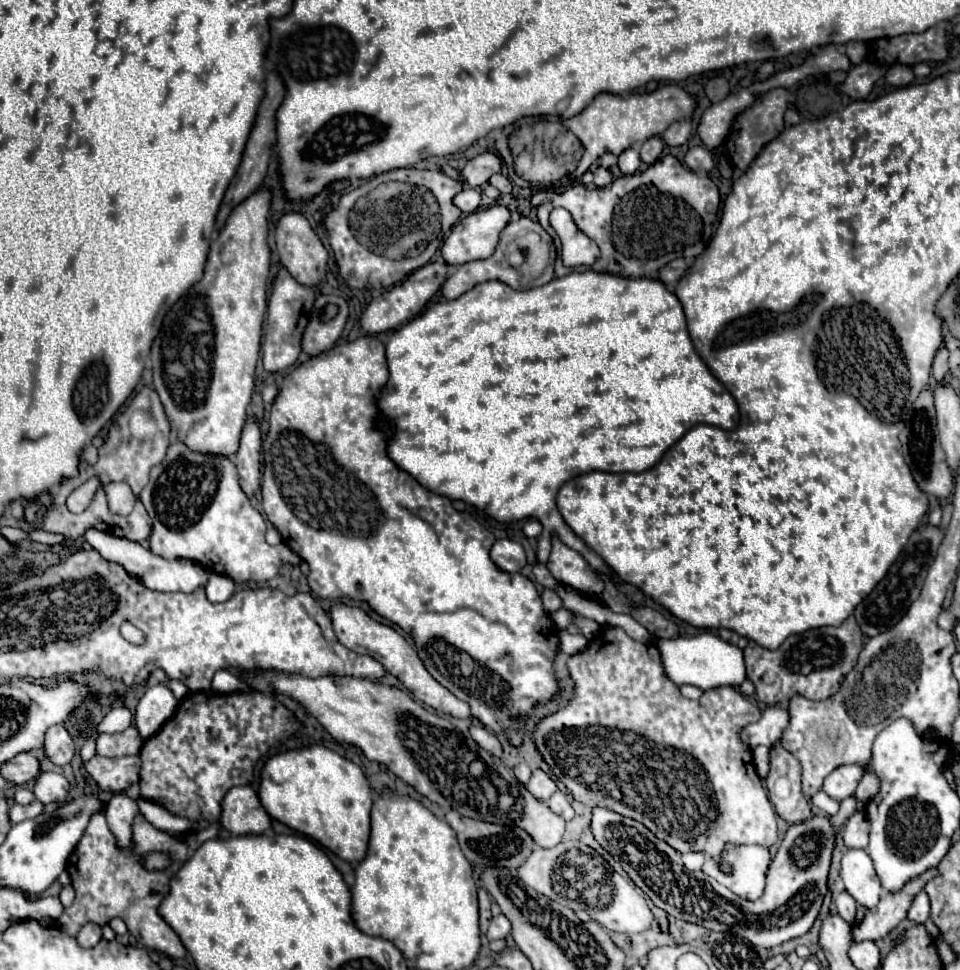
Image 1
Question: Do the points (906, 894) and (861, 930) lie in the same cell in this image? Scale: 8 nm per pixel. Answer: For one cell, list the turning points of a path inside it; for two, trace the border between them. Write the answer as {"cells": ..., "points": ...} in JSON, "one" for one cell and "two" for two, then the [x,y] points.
{"cells":"one","points":[[886,918]]}

